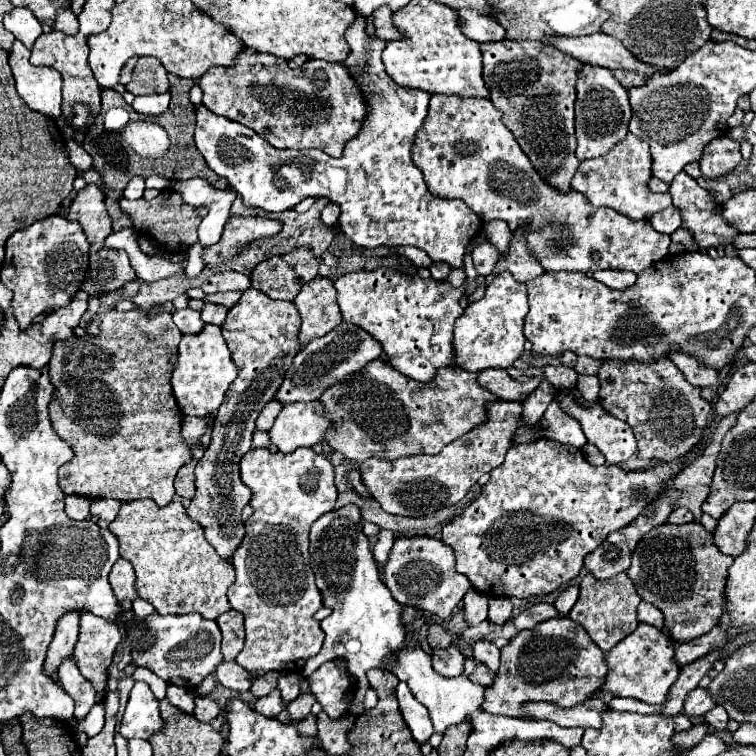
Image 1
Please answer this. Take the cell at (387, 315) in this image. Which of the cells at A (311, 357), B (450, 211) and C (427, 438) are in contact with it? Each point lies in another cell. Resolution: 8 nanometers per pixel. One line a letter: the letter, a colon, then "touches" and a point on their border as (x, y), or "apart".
A: touches (368, 333)
B: touches (463, 259)
C: touches (412, 378)

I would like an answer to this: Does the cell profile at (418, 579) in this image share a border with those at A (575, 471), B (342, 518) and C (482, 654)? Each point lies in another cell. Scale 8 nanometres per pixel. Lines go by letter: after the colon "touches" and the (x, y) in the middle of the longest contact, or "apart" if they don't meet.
A: touches (454, 561)
B: touches (389, 590)
C: apart

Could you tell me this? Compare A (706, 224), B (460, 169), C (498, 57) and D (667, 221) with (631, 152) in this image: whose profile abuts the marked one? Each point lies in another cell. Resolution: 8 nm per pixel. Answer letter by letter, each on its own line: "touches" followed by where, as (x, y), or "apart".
A: touches (671, 197)
B: touches (607, 206)
C: touches (573, 175)
D: touches (659, 211)

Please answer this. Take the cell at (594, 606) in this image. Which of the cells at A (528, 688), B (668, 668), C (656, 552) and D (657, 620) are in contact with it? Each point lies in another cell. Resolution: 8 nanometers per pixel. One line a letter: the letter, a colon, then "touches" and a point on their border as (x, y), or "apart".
A: touches (586, 633)
B: touches (622, 638)
C: touches (633, 586)
D: touches (636, 612)

